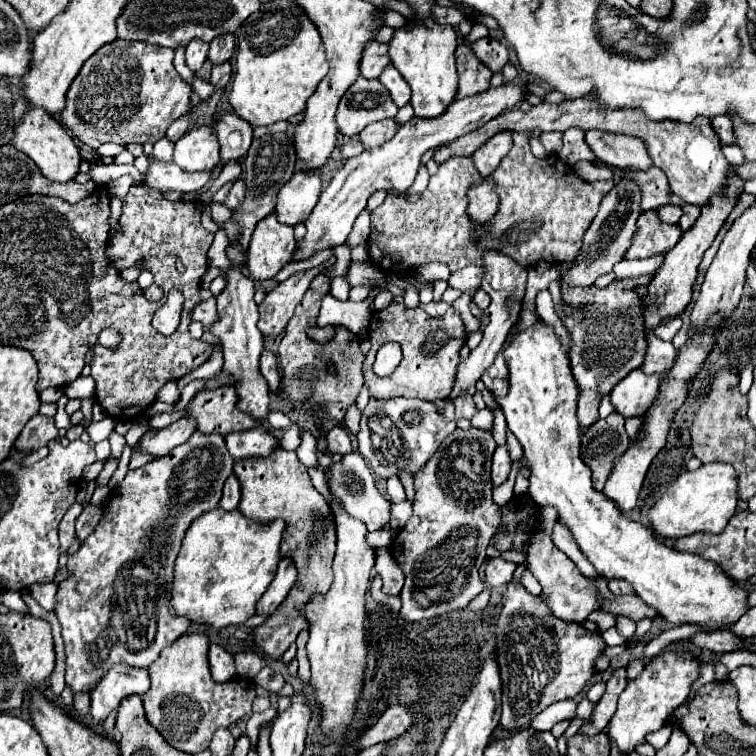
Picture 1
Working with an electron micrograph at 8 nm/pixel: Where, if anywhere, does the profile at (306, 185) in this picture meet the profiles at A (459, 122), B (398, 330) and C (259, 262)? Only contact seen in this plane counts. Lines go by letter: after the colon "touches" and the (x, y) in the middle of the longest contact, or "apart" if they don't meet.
A: touches (315, 203)
B: apart
C: touches (281, 221)

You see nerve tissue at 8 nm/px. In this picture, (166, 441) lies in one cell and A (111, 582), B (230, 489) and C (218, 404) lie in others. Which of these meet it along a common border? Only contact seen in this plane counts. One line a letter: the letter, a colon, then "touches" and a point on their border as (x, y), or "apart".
A: touches (176, 446)
B: apart
C: touches (193, 420)

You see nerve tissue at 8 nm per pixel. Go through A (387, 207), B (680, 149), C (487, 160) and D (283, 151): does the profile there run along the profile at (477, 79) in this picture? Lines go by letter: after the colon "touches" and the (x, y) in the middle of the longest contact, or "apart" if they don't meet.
A: apart
B: apart
C: apart
D: apart

